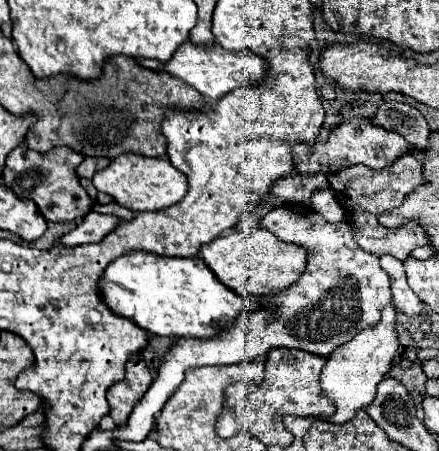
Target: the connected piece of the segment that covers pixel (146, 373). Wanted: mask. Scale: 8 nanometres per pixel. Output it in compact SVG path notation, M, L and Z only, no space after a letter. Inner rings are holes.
M142 356L130 358L130 362L126 364L126 378L108 390L110 416L114 418L116 426L124 426L128 422L134 406L148 392L150 384L152 376Z

